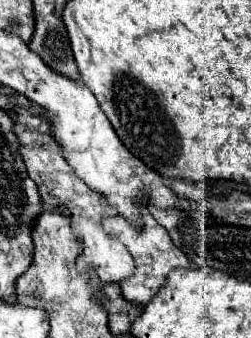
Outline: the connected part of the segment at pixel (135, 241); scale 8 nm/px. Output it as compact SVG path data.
M143 208L143 220L145 220L145 228L143 230L135 230L121 216L107 216L107 218L103 218L105 232L109 236L117 238L119 242L123 242L127 246L127 250L131 252L133 260L135 260L137 274L133 278L129 278L129 280L121 282L121 290L123 290L125 300L141 304L141 306L145 306L161 290L161 286L167 282L167 274L171 270L175 270L175 268L191 268L191 260L173 244L173 240L167 234L167 230L151 218L147 208Z

